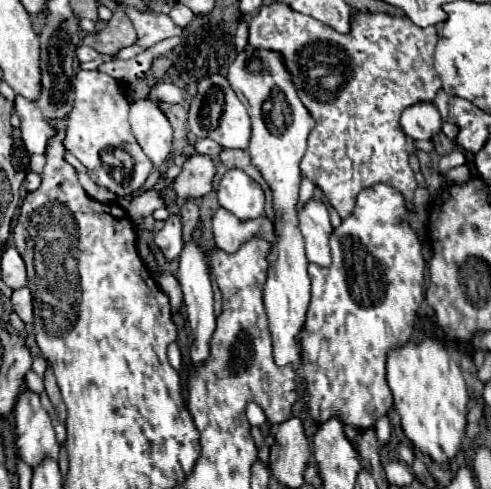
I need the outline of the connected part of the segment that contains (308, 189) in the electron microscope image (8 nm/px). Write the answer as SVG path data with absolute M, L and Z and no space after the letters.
M302 179L302 183L300 183L300 197L298 197L296 211L302 211L304 205L306 205L308 201L312 201L312 197L314 197L314 185L312 185L310 181Z

